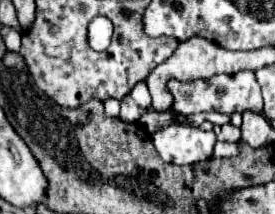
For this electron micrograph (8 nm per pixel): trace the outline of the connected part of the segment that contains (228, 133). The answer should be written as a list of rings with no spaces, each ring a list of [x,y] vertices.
[[[225,124],[225,126],[221,126],[221,132],[217,134],[217,140],[225,140],[225,142],[239,142],[239,140],[241,140],[241,130],[235,128],[233,124]]]

